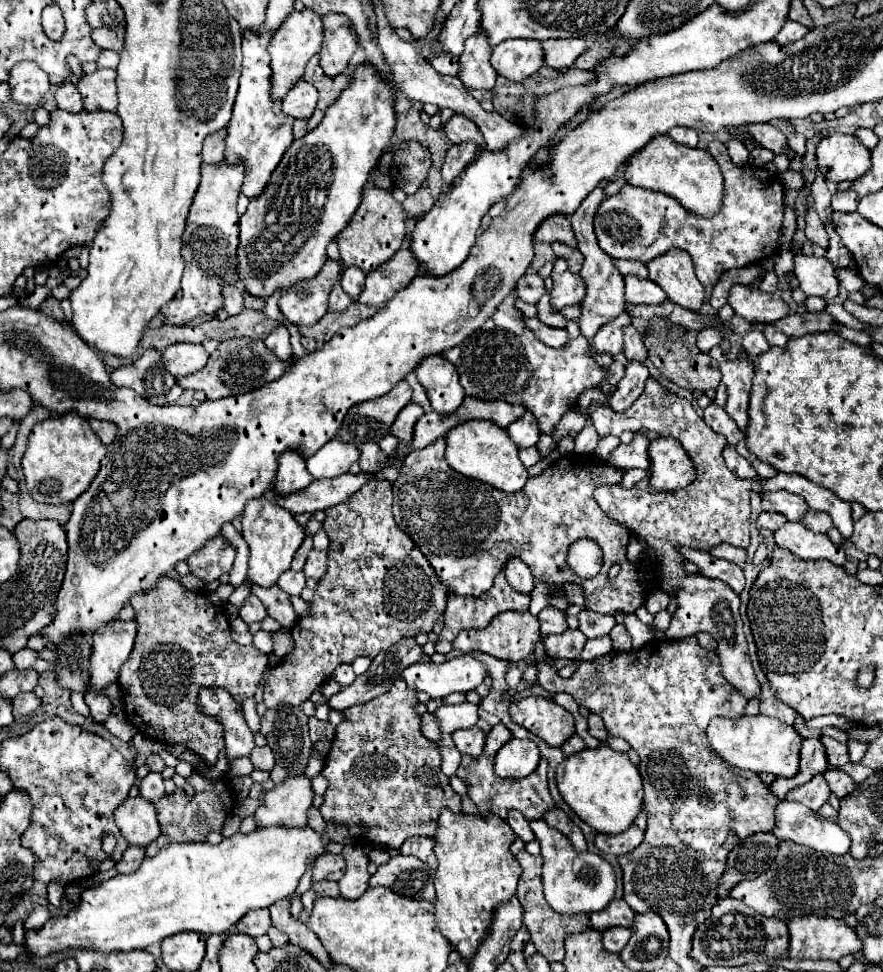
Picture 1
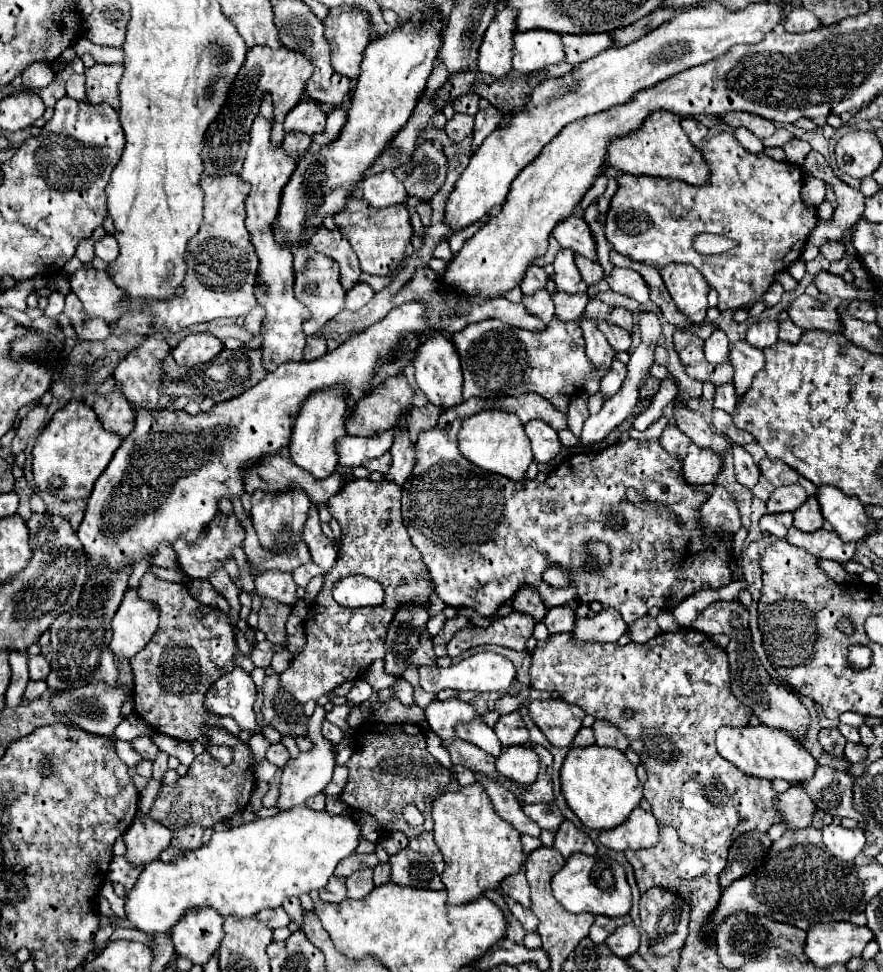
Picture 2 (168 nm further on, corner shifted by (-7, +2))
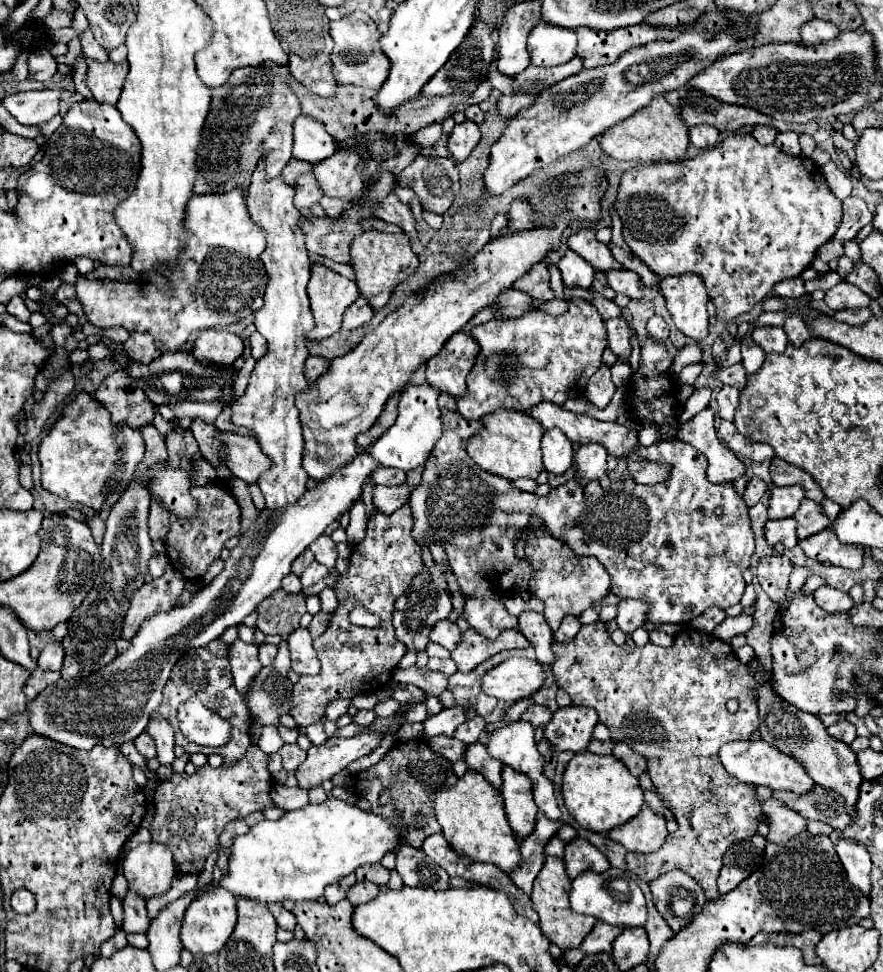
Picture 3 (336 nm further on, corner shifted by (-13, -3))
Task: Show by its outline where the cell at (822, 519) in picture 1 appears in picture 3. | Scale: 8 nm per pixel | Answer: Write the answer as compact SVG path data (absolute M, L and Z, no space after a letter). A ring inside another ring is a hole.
M804 499L800 503L800 509L796 511L794 519L798 521L798 527L796 527L798 539L806 539L814 533L820 533L822 529L826 529L830 525L830 519L828 519L828 515L824 515L822 505L812 503L810 499Z

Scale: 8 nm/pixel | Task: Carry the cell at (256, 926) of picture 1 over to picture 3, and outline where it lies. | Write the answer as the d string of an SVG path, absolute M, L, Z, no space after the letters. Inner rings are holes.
M270 905L268 909L270 909L270 913L274 915L274 919L278 921L278 927L282 927L282 929L286 929L286 931L294 931L294 927L296 927L296 917L294 917L290 911L286 911L282 905Z

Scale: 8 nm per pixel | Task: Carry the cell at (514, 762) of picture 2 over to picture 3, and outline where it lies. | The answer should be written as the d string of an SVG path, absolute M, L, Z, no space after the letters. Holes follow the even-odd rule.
M504 767L502 797L508 823L514 829L516 837L522 839L532 833L538 811L532 799L532 779L528 779L528 775L520 775L520 771L512 771L512 767Z

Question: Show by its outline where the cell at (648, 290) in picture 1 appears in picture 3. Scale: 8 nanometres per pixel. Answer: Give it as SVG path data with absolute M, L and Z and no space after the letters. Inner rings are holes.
M618 269L618 271L606 271L606 279L608 285L616 291L622 293L630 299L640 301L642 299L642 287L640 287L640 277L634 271L626 271L626 269Z

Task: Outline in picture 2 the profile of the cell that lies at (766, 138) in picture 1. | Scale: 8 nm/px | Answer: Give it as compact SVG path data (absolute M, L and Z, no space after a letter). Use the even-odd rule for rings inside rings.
M722 114L722 116L718 116L718 118L720 118L724 124L732 126L732 128L738 128L738 126L748 128L748 130L754 132L760 140L768 138L768 136L774 134L774 130L776 130L774 122L770 122L770 120L762 118L762 116L756 116L756 114Z

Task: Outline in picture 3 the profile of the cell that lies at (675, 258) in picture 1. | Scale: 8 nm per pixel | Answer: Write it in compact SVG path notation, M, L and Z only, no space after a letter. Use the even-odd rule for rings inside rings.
M676 275L660 281L666 297L666 307L674 319L674 325L684 335L700 341L708 335L708 293L700 275Z

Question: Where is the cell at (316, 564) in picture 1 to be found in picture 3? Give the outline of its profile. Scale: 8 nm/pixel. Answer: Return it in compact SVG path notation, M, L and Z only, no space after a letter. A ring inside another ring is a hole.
M320 535L320 537L312 543L310 549L312 549L312 553L314 553L314 557L316 557L318 563L326 565L328 569L334 567L338 553L336 553L336 543L334 543L328 535Z

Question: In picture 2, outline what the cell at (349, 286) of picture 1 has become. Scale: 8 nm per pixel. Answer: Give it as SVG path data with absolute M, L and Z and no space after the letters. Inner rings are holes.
M354 284L354 288L346 294L346 310L356 312L366 306L374 296L374 290L368 284Z

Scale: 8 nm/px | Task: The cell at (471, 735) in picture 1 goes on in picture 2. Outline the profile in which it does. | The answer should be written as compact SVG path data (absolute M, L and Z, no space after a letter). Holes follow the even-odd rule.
M480 716L474 718L474 720L470 720L470 722L458 724L454 730L456 730L456 736L458 736L458 738L476 744L478 748L486 750L486 752L492 754L492 756L498 756L498 754L502 752L502 744L500 744L500 740L496 738L494 730L492 730L490 726L486 726Z

